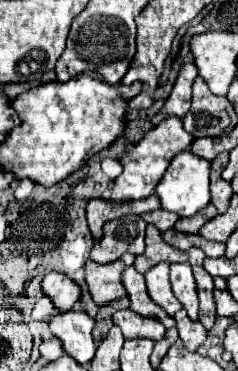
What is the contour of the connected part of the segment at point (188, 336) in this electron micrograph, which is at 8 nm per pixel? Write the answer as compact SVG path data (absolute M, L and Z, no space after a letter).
M183 309L175 313L175 321L177 321L179 337L181 337L181 341L185 343L187 351L197 351L199 345L201 345L201 343L205 341L205 337L207 337L207 329L205 329L199 321L191 321Z

